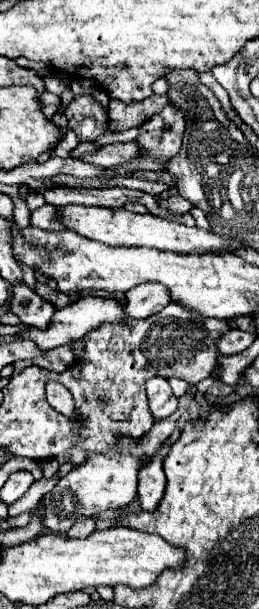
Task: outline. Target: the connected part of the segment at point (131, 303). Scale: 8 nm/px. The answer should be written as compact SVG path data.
M158 282L140 284L126 292L126 312L130 318L148 318L172 302L168 288Z

